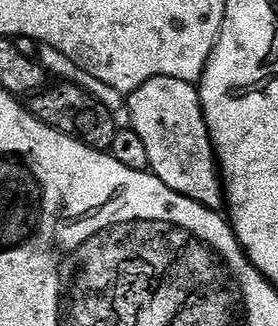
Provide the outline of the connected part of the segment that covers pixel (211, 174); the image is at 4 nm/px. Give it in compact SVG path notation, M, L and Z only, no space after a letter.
M153 77L149 81L145 81L145 85L141 85L141 89L131 92L126 96L125 115L129 120L130 127L135 130L137 137L141 137L141 142L145 144L145 149L149 153L149 170L152 175L156 175L161 181L172 185L183 185L179 183L215 183L218 184L221 179L219 164L215 157L215 147L211 144L211 134L207 128L207 122L203 116L203 106L201 105L201 97L199 96L198 86L189 81L177 81L177 77Z

